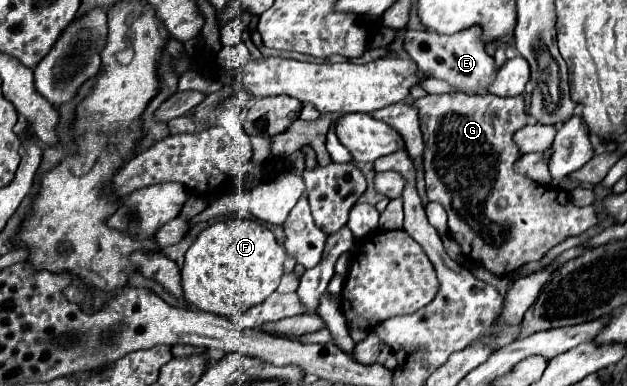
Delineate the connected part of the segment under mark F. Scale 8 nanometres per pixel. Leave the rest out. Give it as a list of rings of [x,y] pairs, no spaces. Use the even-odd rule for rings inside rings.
[[[221,220],[205,228],[185,254],[181,270],[183,296],[197,310],[223,318],[243,314],[277,290],[283,276],[285,248],[257,220]]]

